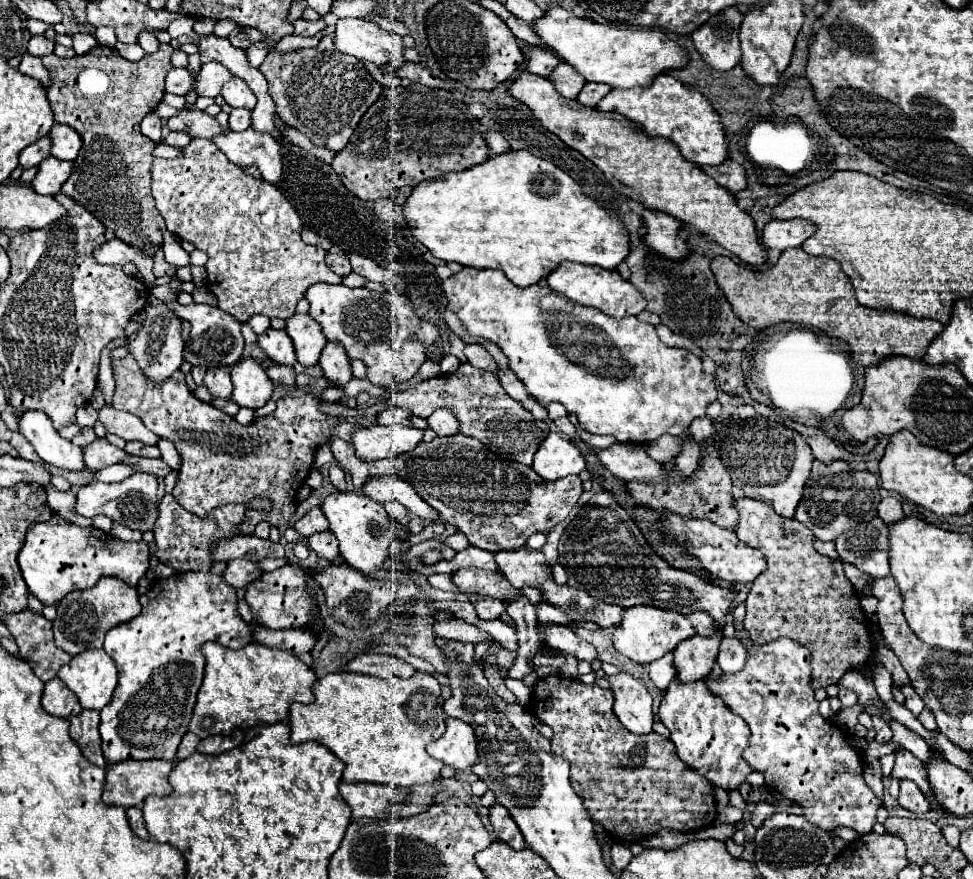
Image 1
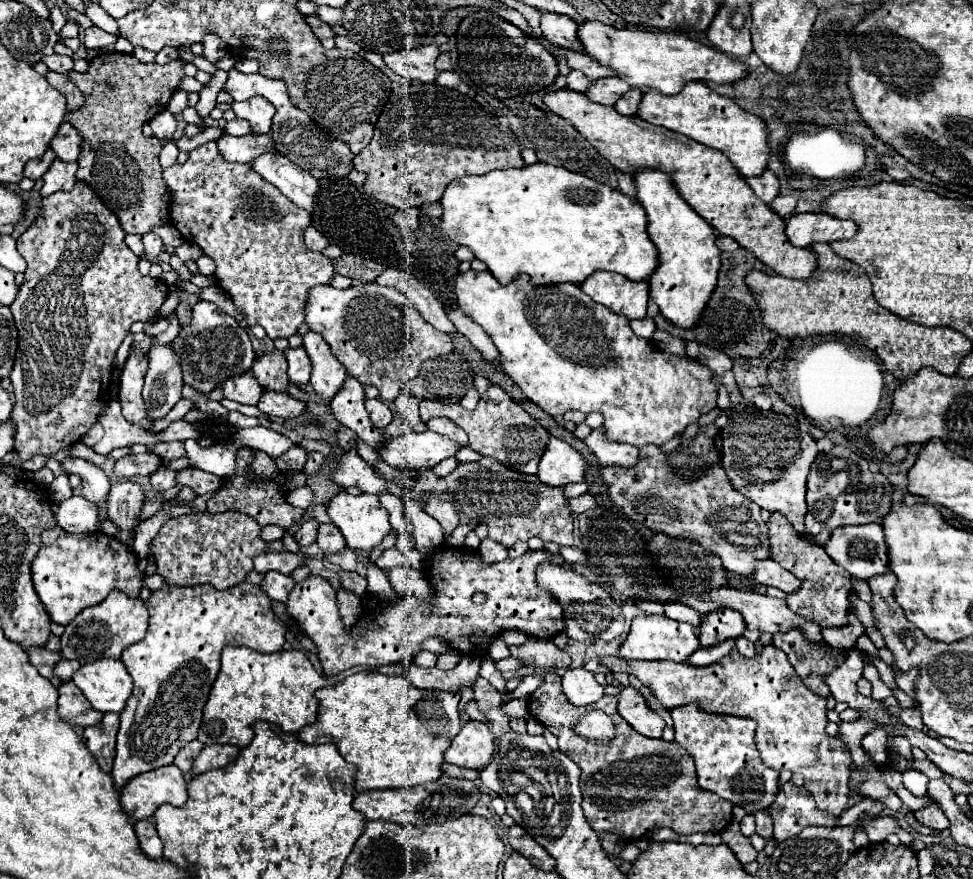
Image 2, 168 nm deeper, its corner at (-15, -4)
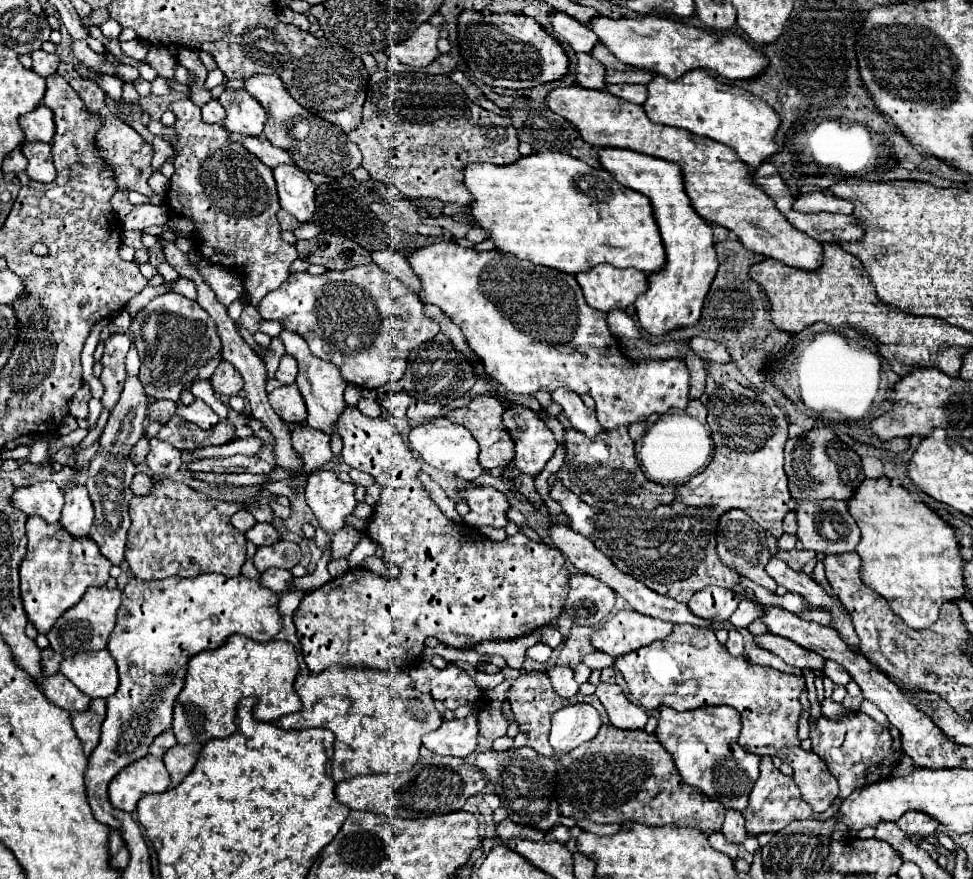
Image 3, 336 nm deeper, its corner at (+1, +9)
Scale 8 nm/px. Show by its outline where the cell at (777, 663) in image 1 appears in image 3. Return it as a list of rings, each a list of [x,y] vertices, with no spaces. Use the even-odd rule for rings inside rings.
[[[676,624],[672,634],[652,646],[634,650],[614,660],[628,684],[634,700],[652,710],[662,704],[674,710],[694,710],[708,704],[726,704],[740,712],[742,732],[740,746],[746,752],[758,756],[778,756],[782,762],[794,768],[796,786],[802,798],[812,806],[814,812],[824,812],[838,794],[838,782],[832,778],[824,760],[812,750],[806,752],[798,740],[798,718],[800,718],[800,694],[806,690],[804,676],[780,672],[772,666],[752,664],[744,656],[734,658],[726,646],[720,644],[712,630],[696,628],[690,624]]]

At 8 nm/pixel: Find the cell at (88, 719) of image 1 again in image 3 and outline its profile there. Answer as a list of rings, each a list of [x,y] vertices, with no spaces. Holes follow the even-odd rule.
[[[102,698],[92,700],[88,712],[72,714],[72,726],[76,730],[76,736],[82,742],[86,756],[90,756],[100,742],[100,726],[104,722],[104,716],[106,716],[106,700]]]

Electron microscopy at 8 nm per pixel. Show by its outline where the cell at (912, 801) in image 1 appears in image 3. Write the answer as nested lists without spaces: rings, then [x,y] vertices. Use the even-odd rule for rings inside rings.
[[[908,810],[908,814],[902,814],[896,824],[902,832],[906,832],[906,836],[928,836],[938,828],[938,822],[934,818],[928,818],[928,814],[920,814],[920,810]]]

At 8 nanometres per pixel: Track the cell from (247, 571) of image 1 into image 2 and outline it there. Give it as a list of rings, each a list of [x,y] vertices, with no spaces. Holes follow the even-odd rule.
[[[270,571],[268,575],[264,575],[264,581],[262,581],[262,589],[268,593],[268,597],[272,601],[280,601],[280,603],[286,603],[288,601],[288,595],[290,591],[294,589],[294,579],[290,575],[280,575],[276,571]]]

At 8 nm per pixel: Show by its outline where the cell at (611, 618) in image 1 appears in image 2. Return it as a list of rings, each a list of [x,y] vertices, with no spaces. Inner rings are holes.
[[[544,563],[544,567],[538,567],[536,571],[536,581],[538,585],[542,585],[546,591],[554,593],[558,603],[562,605],[564,609],[564,619],[566,619],[566,629],[564,633],[572,639],[578,639],[582,637],[582,631],[584,633],[590,633],[602,641],[612,641],[616,637],[622,635],[624,631],[624,617],[622,617],[622,609],[616,601],[608,601],[608,603],[602,603],[600,597],[594,597],[594,591],[592,587],[598,587],[596,583],[588,581],[584,575],[580,575],[578,571],[572,571],[572,569],[564,569],[564,567],[552,567],[550,563]]]

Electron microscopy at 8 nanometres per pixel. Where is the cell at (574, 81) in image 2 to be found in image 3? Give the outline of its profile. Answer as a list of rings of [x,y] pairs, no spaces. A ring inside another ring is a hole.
[[[576,54],[576,84],[584,88],[604,90],[604,66],[590,58],[588,54]]]

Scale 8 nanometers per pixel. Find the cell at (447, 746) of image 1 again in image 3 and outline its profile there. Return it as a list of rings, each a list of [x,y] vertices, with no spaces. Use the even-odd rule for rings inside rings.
[[[470,714],[466,718],[444,720],[442,726],[422,738],[422,744],[440,756],[466,758],[478,746],[478,718]]]

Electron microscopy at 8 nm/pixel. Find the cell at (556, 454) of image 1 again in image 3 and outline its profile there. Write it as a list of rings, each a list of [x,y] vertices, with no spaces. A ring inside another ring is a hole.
[[[520,404],[504,412],[504,426],[516,442],[514,466],[522,474],[538,476],[558,448],[550,428],[534,410]]]

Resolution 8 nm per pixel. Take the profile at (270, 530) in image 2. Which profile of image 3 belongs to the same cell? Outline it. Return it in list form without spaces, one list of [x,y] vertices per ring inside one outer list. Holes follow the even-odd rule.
[[[240,510],[240,512],[236,512],[236,514],[232,516],[230,524],[236,526],[240,532],[248,532],[248,530],[256,524],[256,518],[254,518],[248,510]]]

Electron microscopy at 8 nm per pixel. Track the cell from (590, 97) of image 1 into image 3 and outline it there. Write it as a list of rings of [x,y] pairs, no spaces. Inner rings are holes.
[[[614,84],[614,86],[606,86],[606,90],[618,98],[634,102],[634,104],[640,104],[646,100],[646,86],[642,86],[642,84]]]

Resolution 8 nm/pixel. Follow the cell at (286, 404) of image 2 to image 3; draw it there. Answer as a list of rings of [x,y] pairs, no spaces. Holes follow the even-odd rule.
[[[296,384],[274,388],[270,394],[270,406],[284,422],[304,422],[306,420],[306,406],[302,394]]]

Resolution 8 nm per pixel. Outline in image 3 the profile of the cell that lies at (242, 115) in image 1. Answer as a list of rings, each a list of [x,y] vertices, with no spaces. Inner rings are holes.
[[[210,100],[202,108],[202,120],[210,122],[210,124],[222,124],[222,120],[224,120],[224,108],[220,106],[218,100]]]

